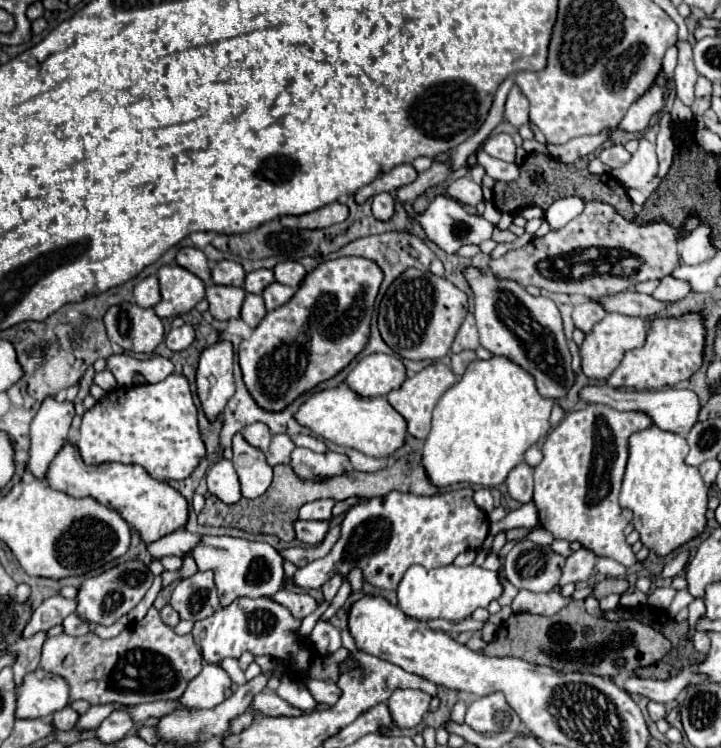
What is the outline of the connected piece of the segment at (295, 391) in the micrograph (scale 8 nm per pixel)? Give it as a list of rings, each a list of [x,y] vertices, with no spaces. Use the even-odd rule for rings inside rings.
[[[340,257],[328,263],[320,263],[316,269],[308,271],[300,283],[294,297],[282,307],[266,313],[260,325],[254,329],[252,337],[240,343],[238,363],[242,369],[248,393],[266,411],[284,411],[294,399],[314,389],[318,383],[338,375],[368,343],[370,339],[370,319],[374,311],[374,299],[378,287],[384,279],[378,263],[364,257]]]

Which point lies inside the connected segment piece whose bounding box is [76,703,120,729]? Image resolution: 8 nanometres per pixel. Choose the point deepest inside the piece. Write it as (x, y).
(94, 716)

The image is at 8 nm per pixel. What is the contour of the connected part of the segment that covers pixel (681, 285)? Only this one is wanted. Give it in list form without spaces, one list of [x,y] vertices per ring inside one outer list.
[[[666,275],[664,279],[660,279],[660,285],[652,293],[652,297],[660,299],[660,301],[676,303],[676,301],[684,299],[688,293],[690,293],[690,283],[688,281],[682,281],[682,279],[676,279],[672,275]]]

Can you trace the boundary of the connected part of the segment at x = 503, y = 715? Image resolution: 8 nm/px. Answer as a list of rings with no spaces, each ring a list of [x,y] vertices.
[[[492,693],[486,697],[478,697],[466,709],[466,725],[474,731],[518,731],[520,717],[506,703],[504,695]]]

